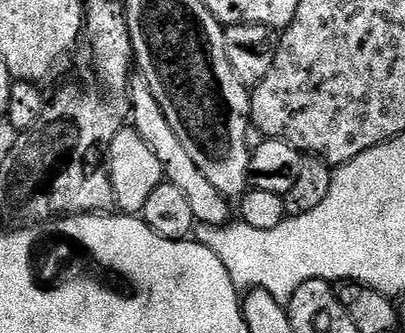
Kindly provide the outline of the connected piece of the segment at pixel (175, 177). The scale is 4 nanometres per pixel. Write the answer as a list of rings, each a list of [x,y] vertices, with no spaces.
[[[143,82],[133,83],[126,93],[126,100],[130,105],[131,127],[136,129],[142,142],[146,142],[146,146],[150,146],[150,150],[154,152],[154,158],[164,164],[167,183],[178,186],[178,190],[182,190],[190,210],[194,210],[197,225],[223,226],[229,223],[234,216],[233,205],[232,208],[228,205],[231,204],[229,197],[220,195],[214,190],[214,186],[210,186],[210,182],[206,182],[206,178],[202,178],[202,170],[198,170],[198,166],[194,166],[190,154],[186,154],[185,148],[182,147],[182,142],[178,142],[178,138],[174,138],[174,130],[170,130],[162,110],[154,102],[148,87]]]

